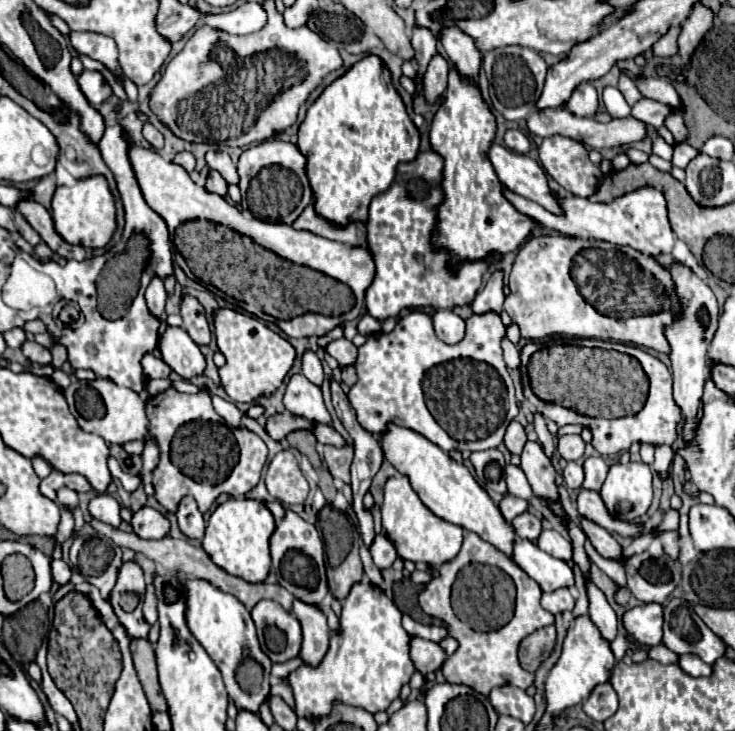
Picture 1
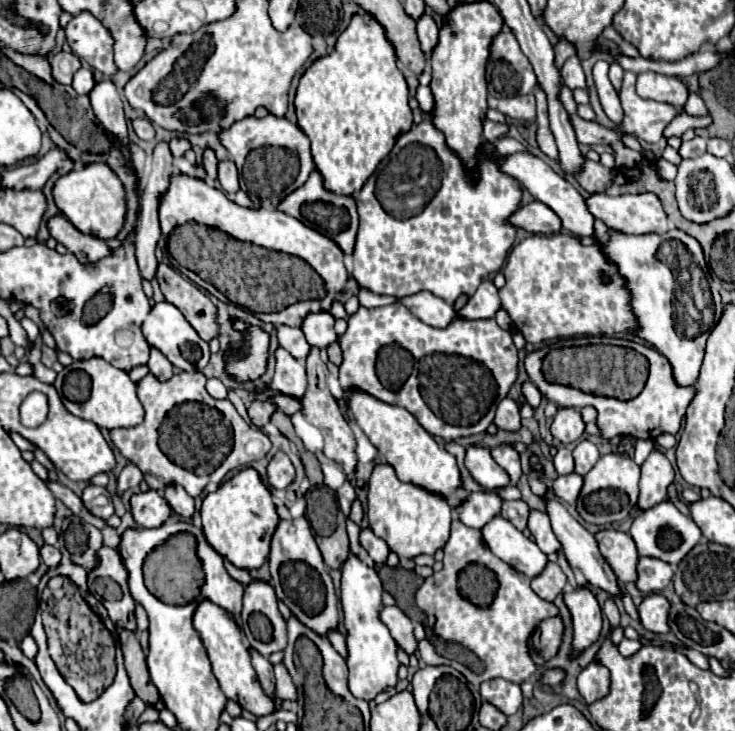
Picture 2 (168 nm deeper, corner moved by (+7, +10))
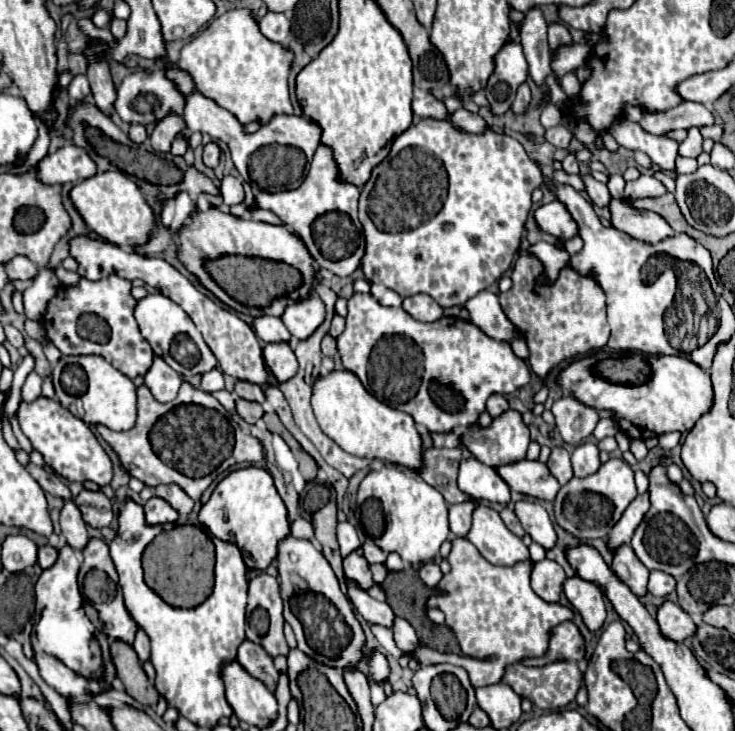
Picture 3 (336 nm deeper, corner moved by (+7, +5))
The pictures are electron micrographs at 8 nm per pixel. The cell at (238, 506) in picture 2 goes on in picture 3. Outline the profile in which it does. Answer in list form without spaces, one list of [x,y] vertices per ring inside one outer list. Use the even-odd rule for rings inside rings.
[[[244,467],[228,473],[212,491],[208,503],[202,505],[198,521],[208,527],[214,537],[238,545],[246,567],[262,571],[276,557],[278,543],[290,533],[288,509],[280,499],[270,473],[260,467]]]

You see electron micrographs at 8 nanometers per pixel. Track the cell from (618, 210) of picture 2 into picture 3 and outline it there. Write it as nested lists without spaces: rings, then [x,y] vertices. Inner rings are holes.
[[[612,199],[610,203],[612,213],[612,225],[624,233],[628,233],[634,239],[640,239],[644,243],[658,243],[666,237],[672,237],[674,231],[666,223],[664,217],[652,211],[634,209],[630,203]]]

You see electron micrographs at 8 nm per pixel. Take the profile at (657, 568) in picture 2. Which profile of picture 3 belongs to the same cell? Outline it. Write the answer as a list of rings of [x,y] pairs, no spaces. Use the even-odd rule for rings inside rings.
[[[650,571],[650,581],[648,581],[648,591],[656,597],[666,597],[676,589],[676,581],[672,575],[664,571]]]

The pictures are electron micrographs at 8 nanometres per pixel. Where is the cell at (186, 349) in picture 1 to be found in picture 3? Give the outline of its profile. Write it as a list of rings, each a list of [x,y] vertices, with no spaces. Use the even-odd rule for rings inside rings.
[[[148,293],[146,297],[138,299],[136,309],[134,309],[134,317],[136,317],[138,325],[140,325],[140,333],[142,333],[142,335],[146,337],[146,341],[152,345],[154,355],[162,357],[162,359],[164,359],[174,371],[178,371],[180,375],[184,375],[184,377],[202,375],[202,373],[206,373],[206,371],[210,371],[210,369],[214,369],[214,367],[218,365],[214,353],[208,349],[208,345],[204,343],[202,335],[198,333],[198,329],[196,329],[196,325],[192,323],[192,319],[186,315],[186,311],[184,311],[180,305],[176,305],[172,299],[164,297],[162,293]],[[180,333],[186,333],[186,335],[190,337],[190,341],[194,341],[194,343],[198,345],[198,349],[200,349],[200,361],[198,361],[194,367],[188,365],[188,359],[186,359],[184,363],[182,363],[182,361],[176,363],[176,361],[170,357],[170,355],[172,355],[172,347],[176,345]],[[182,365],[184,365],[184,367],[182,367]],[[186,367],[190,367],[190,369],[186,369]]]

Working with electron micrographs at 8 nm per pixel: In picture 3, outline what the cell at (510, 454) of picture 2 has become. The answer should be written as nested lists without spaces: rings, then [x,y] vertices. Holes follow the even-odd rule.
[[[506,409],[500,417],[492,419],[490,427],[472,425],[472,429],[464,429],[464,433],[460,435],[460,441],[472,453],[474,459],[480,459],[480,463],[484,465],[498,467],[498,465],[514,463],[526,457],[526,449],[530,443],[530,431],[526,423],[522,421],[522,413],[518,413],[516,409]]]

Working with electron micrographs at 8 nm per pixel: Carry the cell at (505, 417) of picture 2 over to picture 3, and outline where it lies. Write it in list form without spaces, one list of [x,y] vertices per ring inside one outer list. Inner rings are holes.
[[[494,393],[492,397],[488,397],[488,401],[486,401],[486,411],[492,415],[492,417],[498,417],[502,411],[506,411],[508,409],[508,401],[502,397],[502,395],[498,395],[498,393]]]

